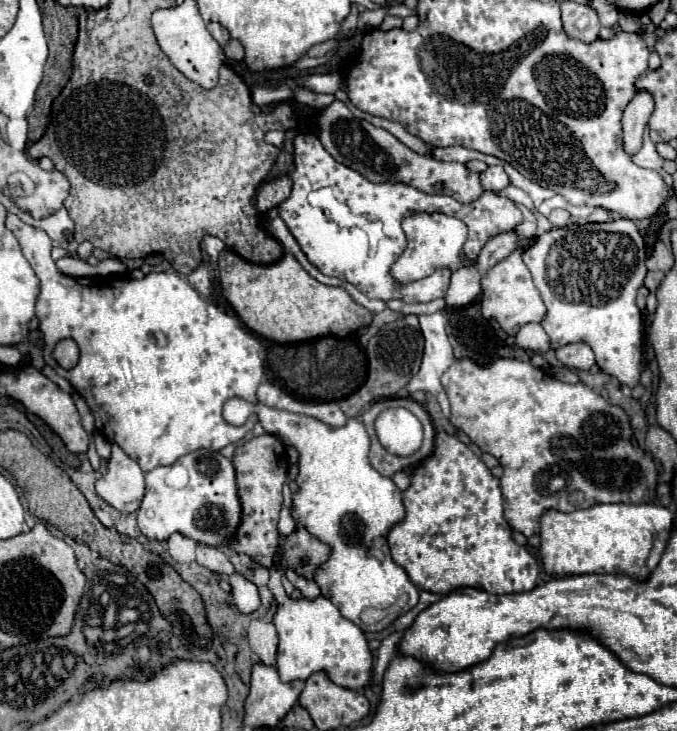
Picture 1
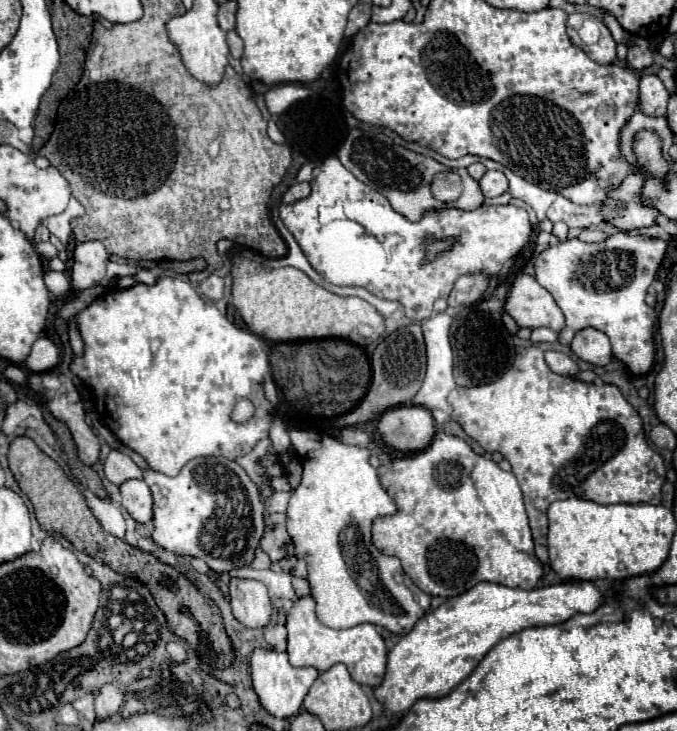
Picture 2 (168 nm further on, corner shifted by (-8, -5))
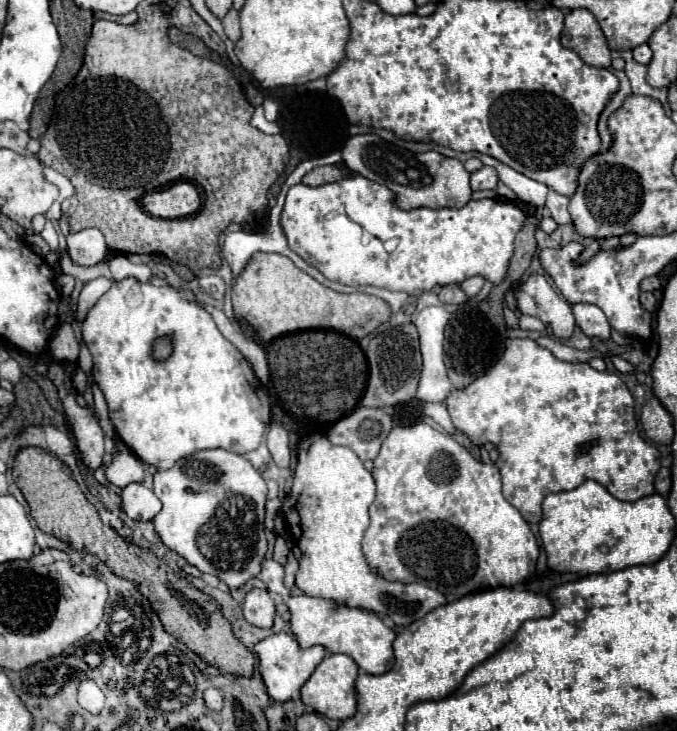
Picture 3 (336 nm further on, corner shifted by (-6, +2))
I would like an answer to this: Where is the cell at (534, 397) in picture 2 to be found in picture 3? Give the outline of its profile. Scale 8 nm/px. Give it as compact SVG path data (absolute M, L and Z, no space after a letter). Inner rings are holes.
M507 338L505 342L505 352L503 356L499 358L499 362L495 366L491 366L489 372L485 372L481 378L473 380L467 388L463 390L453 390L449 396L447 396L447 410L451 414L451 420L453 420L453 426L467 434L471 438L473 444L481 446L485 442L491 442L497 450L499 450L499 460L495 462L495 466L499 468L501 472L501 482L503 482L503 496L507 498L507 502L511 502L519 512L521 516L531 522L531 524L537 524L541 520L541 502L547 494L553 494L553 492L563 492L563 490L573 490L575 486L579 486L581 482L585 480L595 480L599 482L601 486L605 486L615 498L619 500L639 500L643 496L649 496L655 492L653 488L653 482L655 482L655 474L659 470L659 450L645 442L641 436L639 436L639 430L637 430L637 420L635 420L635 410L633 410L635 402L633 402L633 396L629 392L629 388L623 384L623 380L617 376L617 374L609 374L609 372L599 372L595 368L589 366L589 362L563 362L559 358L555 358L549 350L537 346L533 340L529 338Z

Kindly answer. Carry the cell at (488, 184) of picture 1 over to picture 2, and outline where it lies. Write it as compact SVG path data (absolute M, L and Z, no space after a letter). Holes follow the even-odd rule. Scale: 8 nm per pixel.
M487 171L481 177L479 185L481 185L481 191L485 197L497 197L509 189L509 181L501 171Z

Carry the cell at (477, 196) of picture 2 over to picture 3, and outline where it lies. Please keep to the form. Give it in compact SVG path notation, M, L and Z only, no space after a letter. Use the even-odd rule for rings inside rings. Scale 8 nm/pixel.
M359 134L345 142L343 162L355 174L379 182L397 194L397 206L411 210L415 206L427 208L459 208L471 200L469 172L455 158L447 158L439 152L415 154L405 148L393 146L375 134Z

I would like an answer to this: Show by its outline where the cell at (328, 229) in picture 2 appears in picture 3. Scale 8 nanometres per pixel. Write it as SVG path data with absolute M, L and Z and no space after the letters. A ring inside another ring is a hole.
M343 162L338 163L350 176L323 186L293 186L287 192L281 212L281 228L287 244L305 262L311 262L325 278L361 286L373 284L385 290L425 292L441 284L459 284L471 276L483 276L491 284L501 284L507 278L509 260L513 256L513 240L523 226L525 214L511 202L503 200L471 200L463 208L413 208L403 210L395 206L395 192L387 186L371 182L351 172Z

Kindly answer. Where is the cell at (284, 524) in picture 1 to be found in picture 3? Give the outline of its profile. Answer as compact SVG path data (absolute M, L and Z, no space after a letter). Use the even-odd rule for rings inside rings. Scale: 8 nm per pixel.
M307 594L291 596L287 606L291 612L291 632L299 638L301 646L321 644L331 652L343 652L351 656L357 666L369 674L383 674L393 668L393 640L397 634L395 630L387 628L375 612L363 608L337 606L335 600L315 598Z

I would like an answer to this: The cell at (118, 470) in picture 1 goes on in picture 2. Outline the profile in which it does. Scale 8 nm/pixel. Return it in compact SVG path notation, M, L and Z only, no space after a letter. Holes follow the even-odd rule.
M127 479L119 485L121 505L129 511L129 515L139 523L149 523L153 519L153 501L151 491L143 479Z

